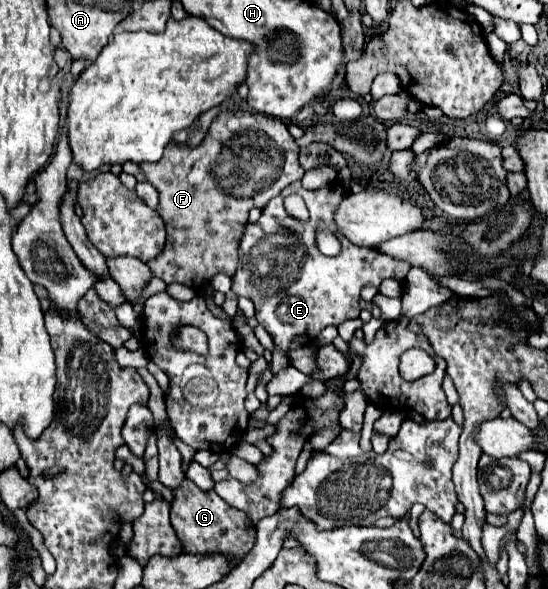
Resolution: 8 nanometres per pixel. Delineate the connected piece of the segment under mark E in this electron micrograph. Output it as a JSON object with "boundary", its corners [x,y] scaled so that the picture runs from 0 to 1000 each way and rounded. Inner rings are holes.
{"boundary":[[[538,309],[480,353],[476,370],[465,380],[451,380],[447,387],[436,414],[436,455],[425,469],[422,492],[462,509],[469,547],[498,574],[502,591],[491,615],[498,635],[531,625],[524,598],[557,587],[560,574],[553,567],[582,567],[600,550],[619,553],[637,540],[655,540],[655,499],[666,486],[692,489],[706,472],[735,475],[750,455],[743,445],[692,431],[681,421],[648,418],[619,397],[619,387],[608,377],[608,360],[630,333],[633,323],[619,312],[557,323],[549,309]],[[527,329],[546,329],[557,340],[564,377],[546,377],[520,360],[516,336]],[[582,384],[600,387],[619,404],[622,431],[600,438],[582,428],[575,411]]]}

